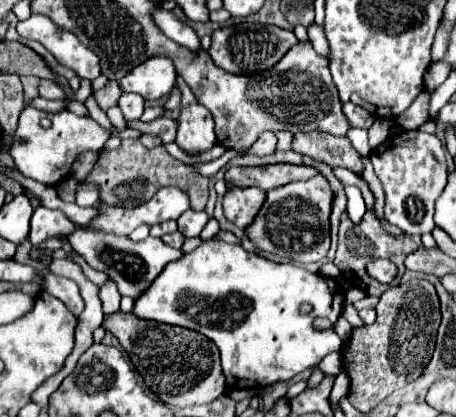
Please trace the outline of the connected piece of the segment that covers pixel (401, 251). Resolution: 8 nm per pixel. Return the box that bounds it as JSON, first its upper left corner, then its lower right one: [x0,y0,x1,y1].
[335,211,417,297]

